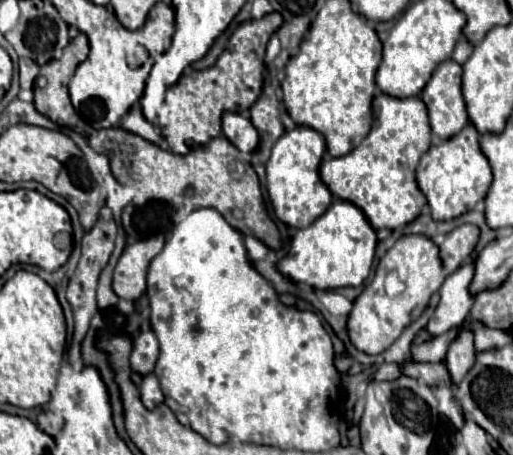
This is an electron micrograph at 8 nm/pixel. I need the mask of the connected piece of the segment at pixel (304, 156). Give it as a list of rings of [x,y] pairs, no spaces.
[[[296,125],[292,131],[286,131],[272,149],[272,155],[266,163],[266,191],[276,217],[290,227],[302,229],[310,225],[332,203],[332,193],[318,173],[324,153],[324,137],[316,129],[306,125]]]

